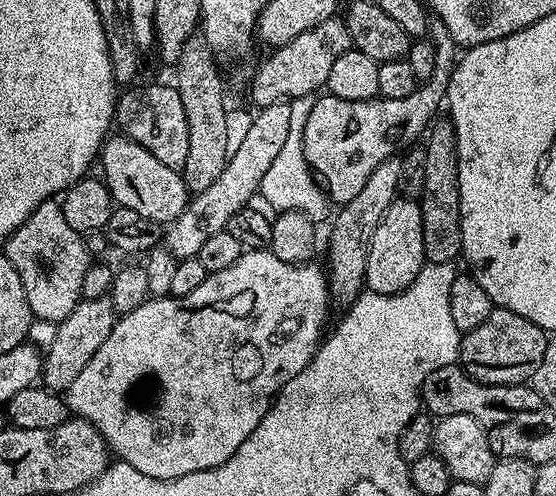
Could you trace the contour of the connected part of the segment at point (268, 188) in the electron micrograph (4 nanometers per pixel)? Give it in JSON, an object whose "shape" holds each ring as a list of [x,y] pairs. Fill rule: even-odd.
{"shape":[[[301,96],[292,100],[289,105],[291,109],[291,121],[287,141],[283,143],[283,148],[272,160],[271,166],[261,179],[261,186],[256,194],[249,198],[247,207],[255,210],[262,217],[272,221],[280,212],[300,212],[304,213],[310,220],[321,222],[329,217],[330,203],[322,188],[314,180],[313,172],[307,166],[307,160],[303,156],[303,132],[304,125],[308,120],[314,105],[314,96]]]}

